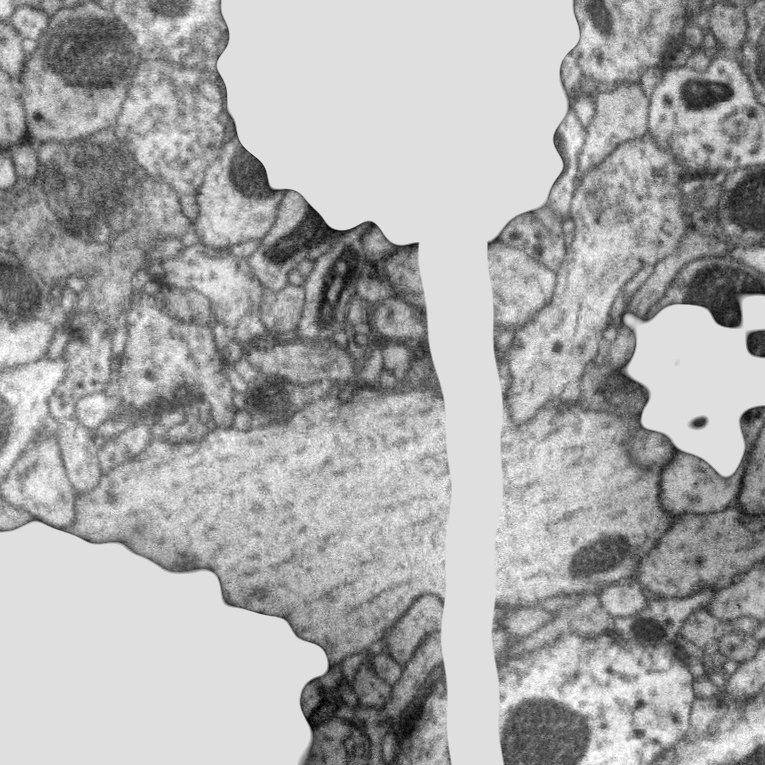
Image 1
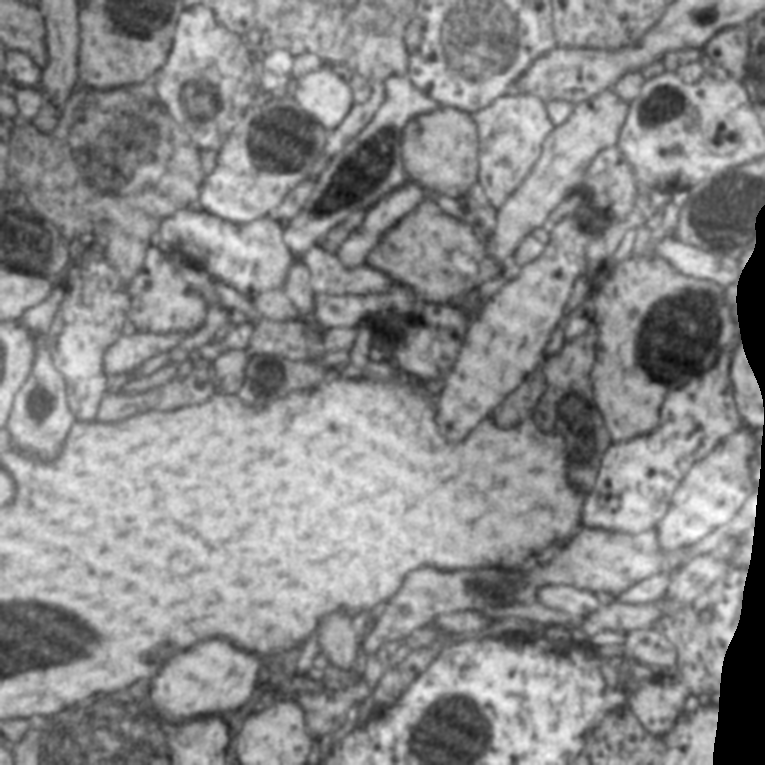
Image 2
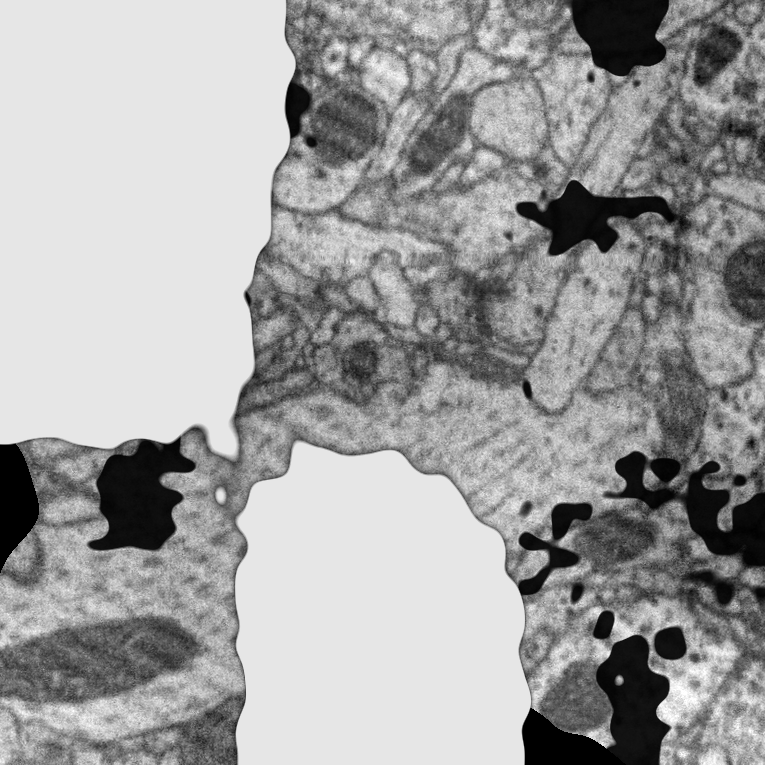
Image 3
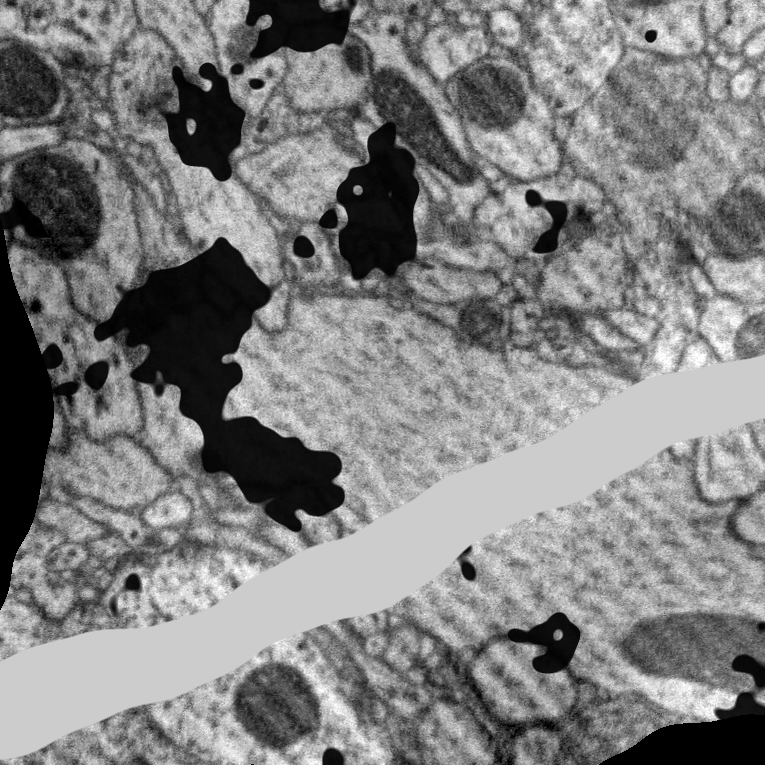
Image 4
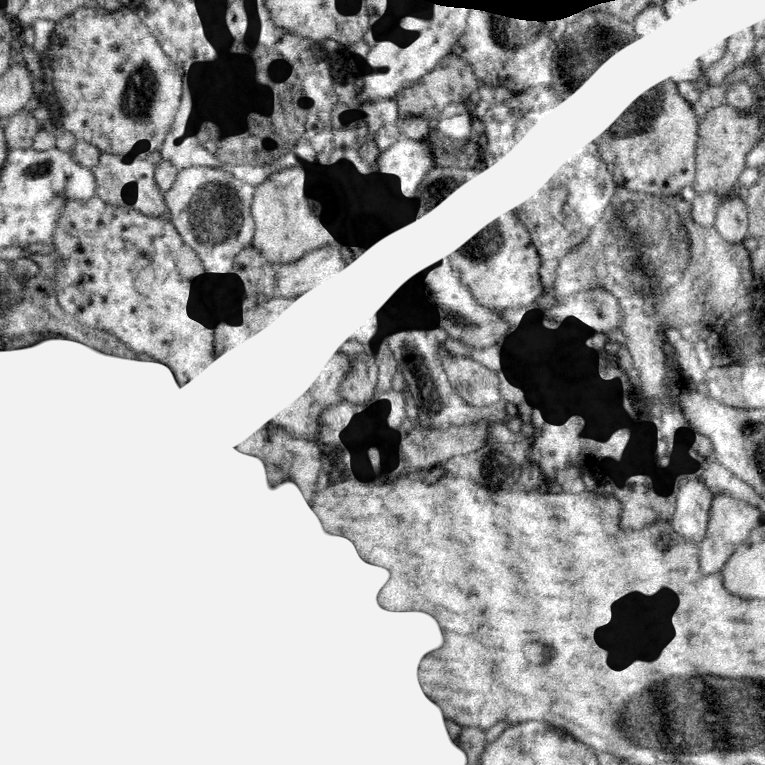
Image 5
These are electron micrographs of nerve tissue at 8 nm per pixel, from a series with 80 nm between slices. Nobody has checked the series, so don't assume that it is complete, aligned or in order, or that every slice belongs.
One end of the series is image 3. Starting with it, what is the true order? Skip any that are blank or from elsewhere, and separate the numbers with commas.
3, 2, 4, 1, 5

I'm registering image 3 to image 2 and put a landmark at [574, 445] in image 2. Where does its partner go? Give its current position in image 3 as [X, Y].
[676, 392]

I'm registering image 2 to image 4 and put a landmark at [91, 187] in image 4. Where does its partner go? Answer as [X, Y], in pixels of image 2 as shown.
[651, 309]

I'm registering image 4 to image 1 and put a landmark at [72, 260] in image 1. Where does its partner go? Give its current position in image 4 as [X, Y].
[675, 185]

